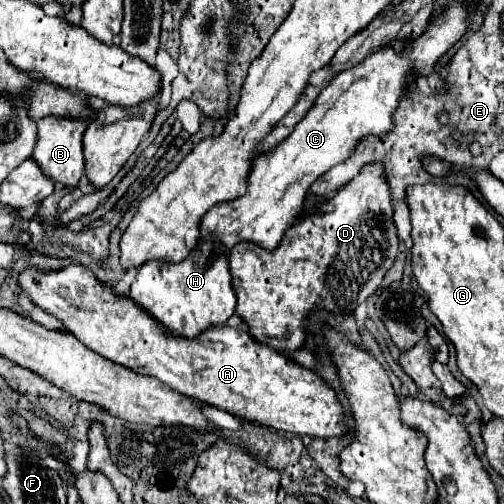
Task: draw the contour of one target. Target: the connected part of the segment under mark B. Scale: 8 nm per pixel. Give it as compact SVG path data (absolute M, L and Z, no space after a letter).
M38 119L38 143L32 153L32 159L42 167L46 175L50 175L56 183L76 187L80 177L84 175L84 155L82 155L82 135L88 123L82 119Z

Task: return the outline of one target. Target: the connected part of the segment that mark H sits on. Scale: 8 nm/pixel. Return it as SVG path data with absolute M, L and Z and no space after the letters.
M200 239L198 247L182 263L144 263L144 267L138 267L138 275L130 287L130 297L164 323L164 327L180 335L184 331L186 337L196 337L210 325L226 323L236 309L230 261L226 251L218 251L218 255L212 253L214 247Z

